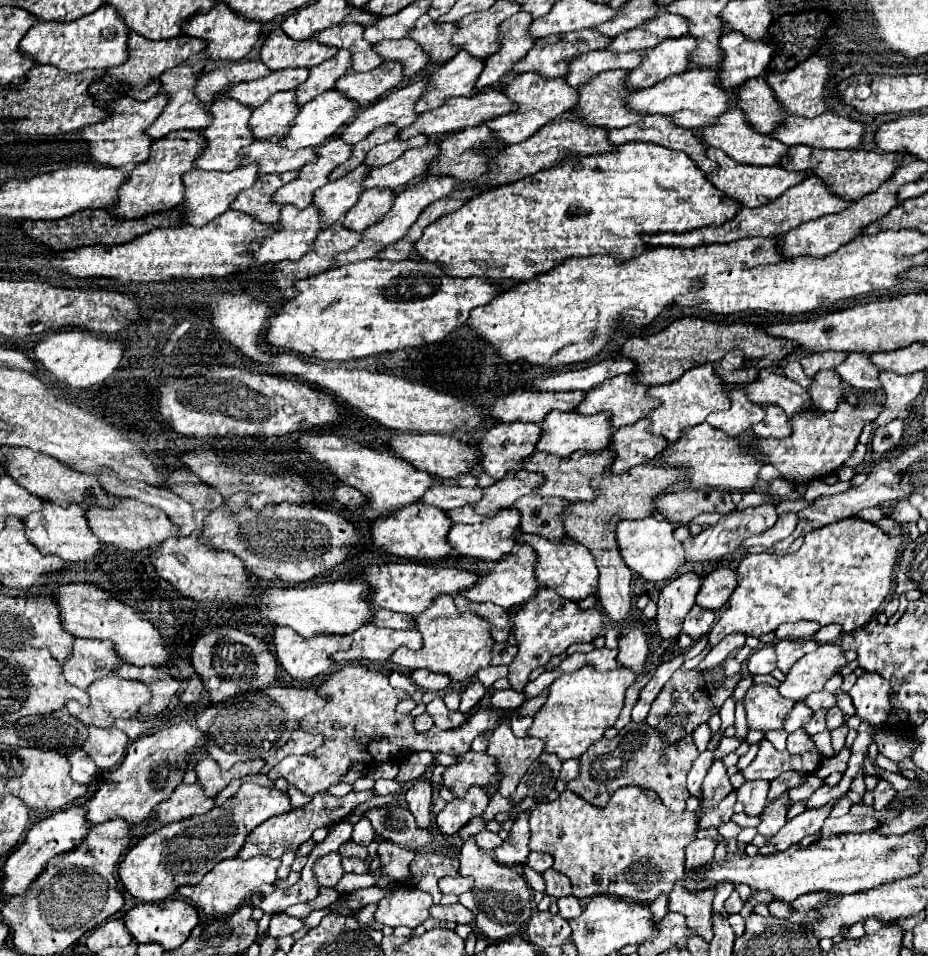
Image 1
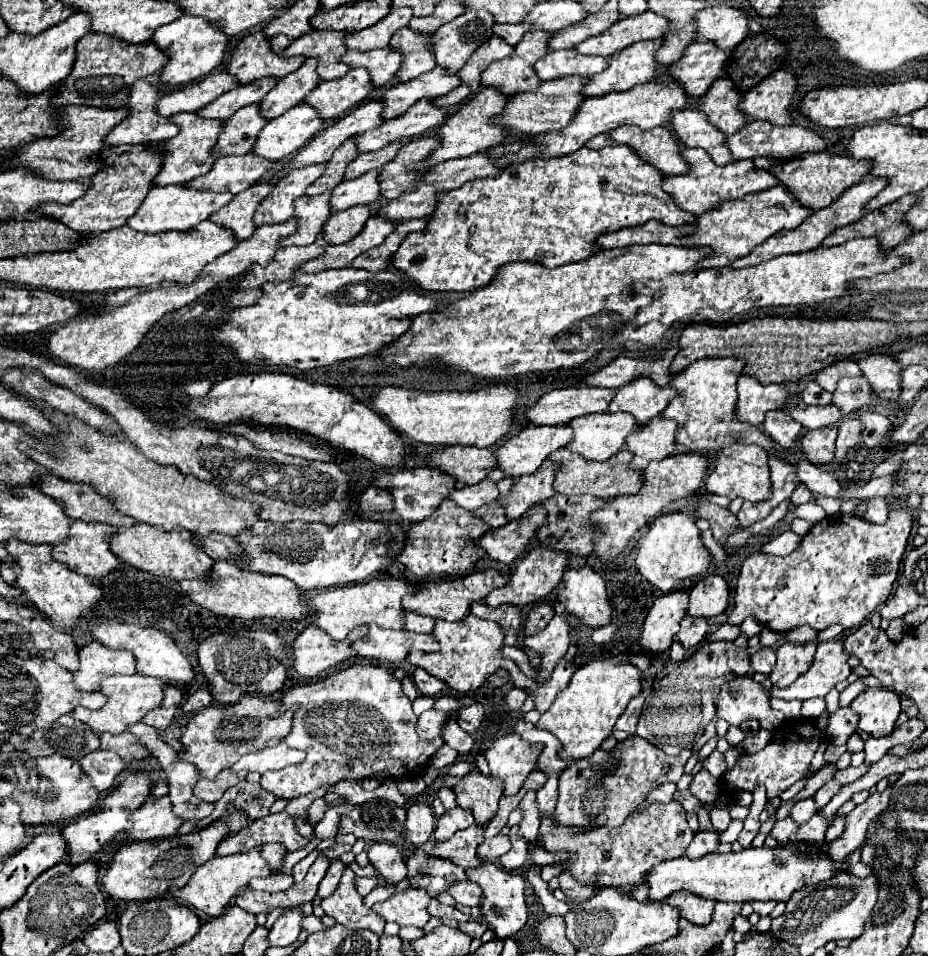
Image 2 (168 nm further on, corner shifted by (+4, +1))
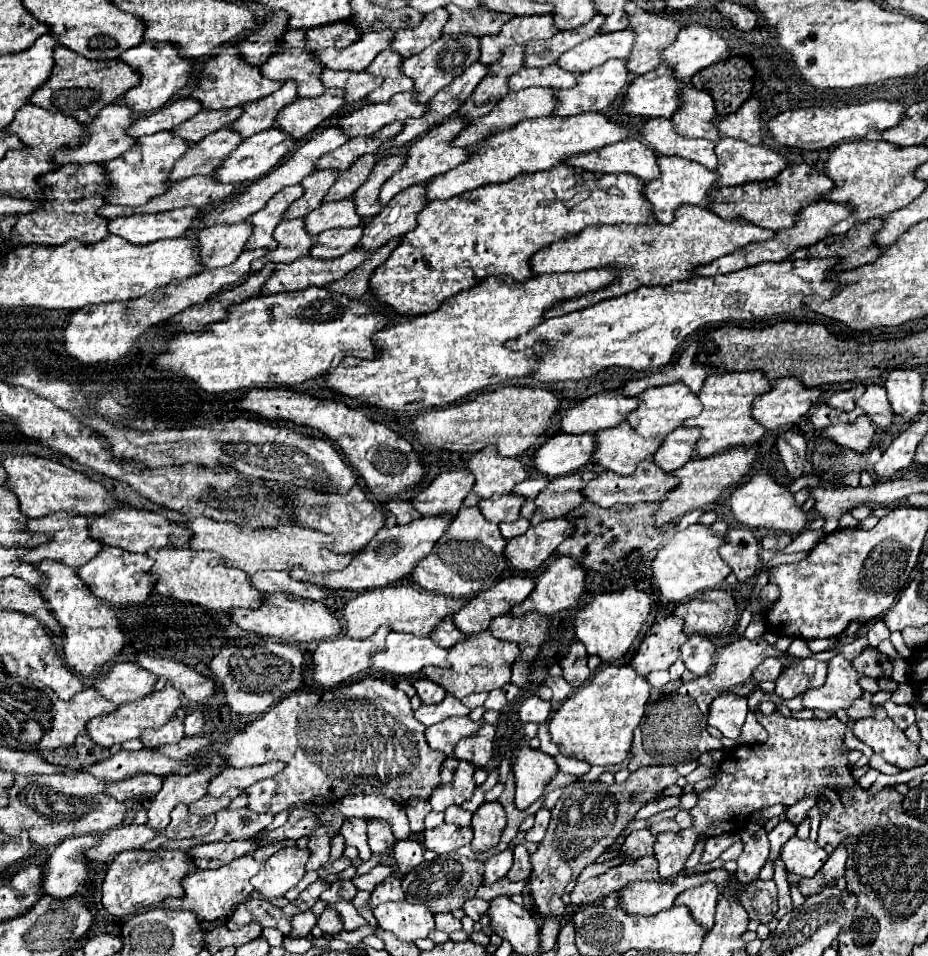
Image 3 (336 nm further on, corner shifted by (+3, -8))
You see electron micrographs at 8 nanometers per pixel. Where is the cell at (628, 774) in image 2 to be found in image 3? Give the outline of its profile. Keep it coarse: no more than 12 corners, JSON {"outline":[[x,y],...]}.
{"outline":[[674,765],[624,783],[566,787],[530,855],[540,913],[562,919],[564,887],[640,807],[674,785]]}

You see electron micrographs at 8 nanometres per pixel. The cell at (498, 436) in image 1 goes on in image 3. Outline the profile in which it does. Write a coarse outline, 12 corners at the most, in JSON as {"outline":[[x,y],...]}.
{"outline":[[558,433],[532,455],[546,477],[586,465],[594,435]]}

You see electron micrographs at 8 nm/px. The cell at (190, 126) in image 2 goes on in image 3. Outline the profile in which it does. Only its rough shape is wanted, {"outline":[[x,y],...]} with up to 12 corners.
{"outline":[[172,131],[104,163],[108,203],[144,205],[172,187],[192,147]]}

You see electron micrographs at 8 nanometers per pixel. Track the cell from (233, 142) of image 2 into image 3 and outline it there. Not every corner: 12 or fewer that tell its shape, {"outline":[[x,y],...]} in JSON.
{"outline":[[224,127],[176,161],[172,181],[212,175],[244,141]]}

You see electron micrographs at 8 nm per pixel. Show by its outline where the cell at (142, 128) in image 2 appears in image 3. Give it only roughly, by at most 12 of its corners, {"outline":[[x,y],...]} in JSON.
{"outline":[[112,103],[88,125],[88,139],[58,151],[56,163],[104,163],[136,147],[128,105]]}

